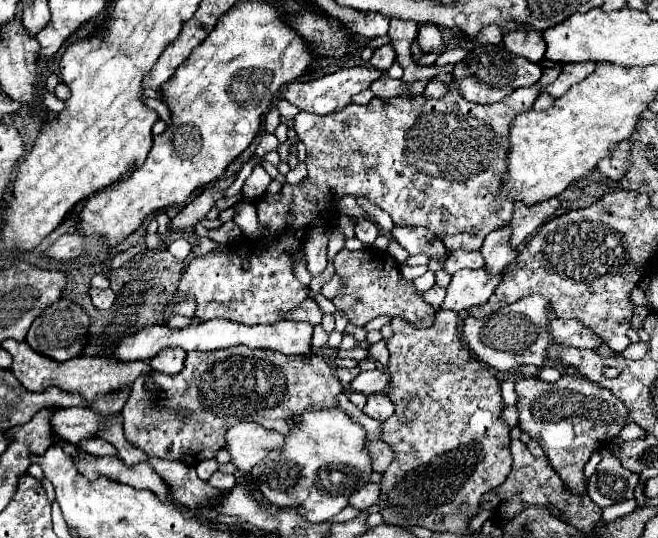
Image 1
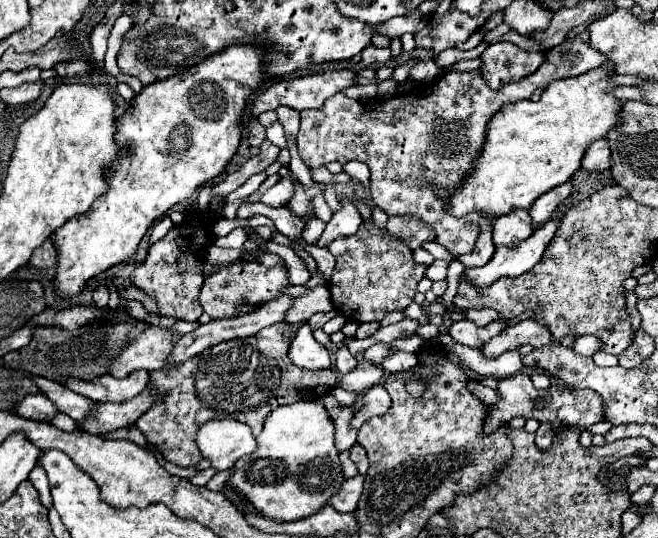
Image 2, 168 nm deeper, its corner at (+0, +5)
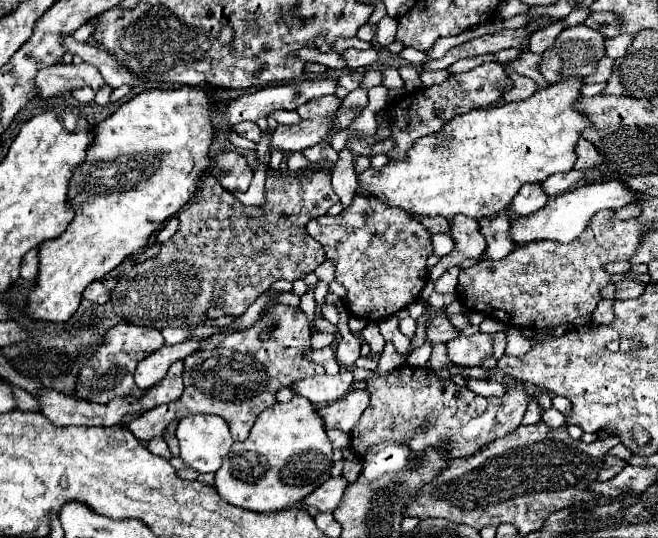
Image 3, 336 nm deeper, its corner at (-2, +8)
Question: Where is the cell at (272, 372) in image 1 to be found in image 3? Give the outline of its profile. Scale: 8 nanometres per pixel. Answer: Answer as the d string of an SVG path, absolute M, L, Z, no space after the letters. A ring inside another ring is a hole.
M275 304L267 318L261 322L255 322L247 330L239 332L223 332L215 334L199 346L197 352L187 356L183 360L185 366L185 392L179 400L155 406L147 410L143 416L131 420L127 424L127 430L137 440L151 440L155 436L163 436L169 444L169 450L173 456L179 456L179 444L175 436L165 434L165 428L171 420L195 416L195 414L217 414L231 424L231 436L235 440L245 440L249 436L249 430L255 422L255 416L263 412L267 406L275 402L275 392L295 380L301 380L305 376L323 374L325 370L313 362L307 362L303 356L303 348L293 346L293 340L289 338L289 332L311 332L309 320L301 308ZM267 326L275 326L271 338L267 342L259 340L259 332Z

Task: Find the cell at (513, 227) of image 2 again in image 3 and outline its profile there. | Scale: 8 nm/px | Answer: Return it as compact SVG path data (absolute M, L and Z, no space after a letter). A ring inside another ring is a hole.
M525 184L511 202L511 208L515 212L511 218L515 220L519 216L529 216L539 208L543 208L547 202L549 202L549 196L541 188L541 184Z

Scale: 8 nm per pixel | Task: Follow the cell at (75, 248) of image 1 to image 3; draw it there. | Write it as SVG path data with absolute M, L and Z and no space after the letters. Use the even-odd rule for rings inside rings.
M29 250L29 252L23 256L23 260L21 260L21 272L19 272L19 276L21 276L23 280L31 282L31 280L35 280L35 276L37 276L37 268L39 268L37 250Z

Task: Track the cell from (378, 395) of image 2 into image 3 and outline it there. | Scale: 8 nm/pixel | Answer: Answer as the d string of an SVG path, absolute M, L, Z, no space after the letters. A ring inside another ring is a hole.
M351 390L347 396L343 396L343 400L335 400L335 404L317 408L317 414L323 418L325 428L339 428L343 432L351 432L367 404L369 394L365 390Z

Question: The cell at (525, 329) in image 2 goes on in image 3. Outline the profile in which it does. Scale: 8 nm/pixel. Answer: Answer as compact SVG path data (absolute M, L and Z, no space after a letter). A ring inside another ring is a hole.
M459 334L455 340L447 342L449 358L459 366L479 366L483 358L493 356L493 336L491 334Z

